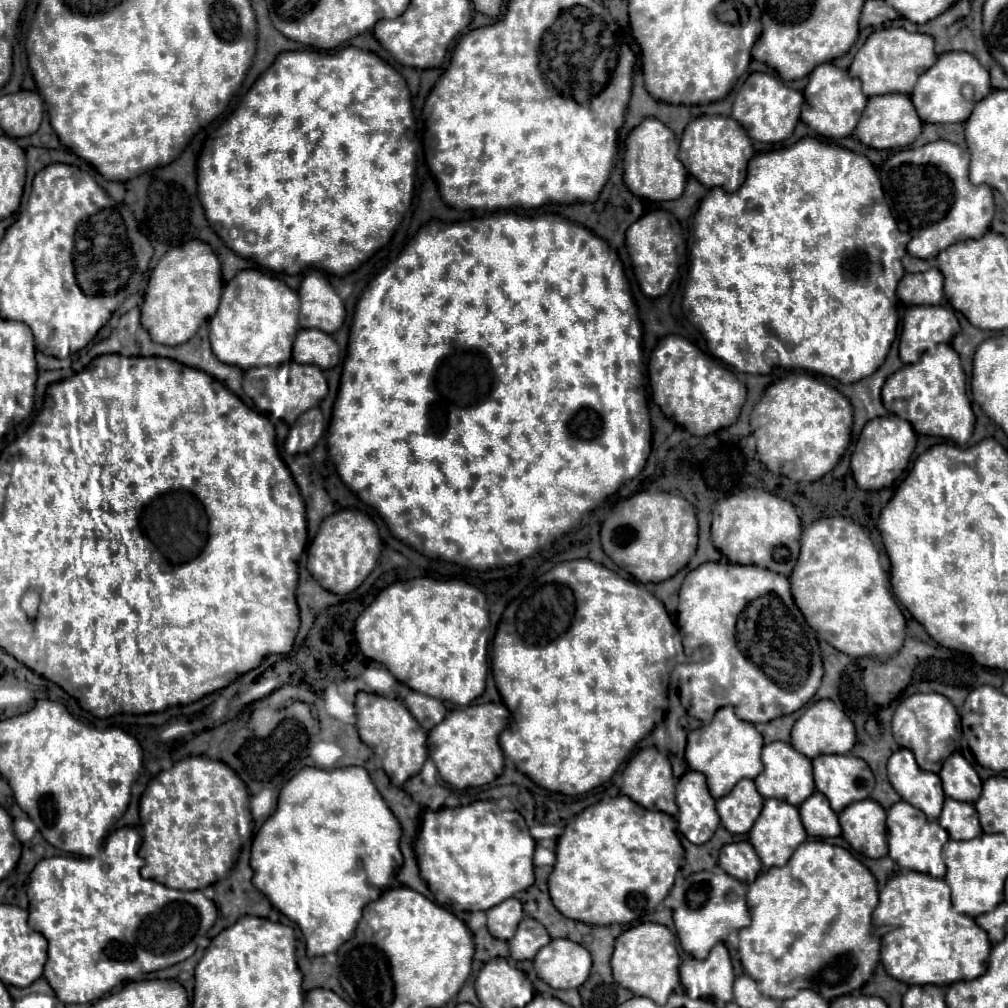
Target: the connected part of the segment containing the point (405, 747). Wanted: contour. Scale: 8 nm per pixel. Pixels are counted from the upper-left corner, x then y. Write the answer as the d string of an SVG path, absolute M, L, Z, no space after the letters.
M358 692L356 694L356 728L364 744L368 744L382 760L382 768L388 774L394 786L402 786L410 776L418 774L424 760L428 758L426 750L426 732L422 726L412 718L408 708L398 700L388 700L378 694Z

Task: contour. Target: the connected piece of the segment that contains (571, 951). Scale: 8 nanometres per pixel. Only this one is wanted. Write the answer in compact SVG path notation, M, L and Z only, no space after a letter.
M552 940L534 958L534 970L552 988L578 988L590 974L590 952L572 940Z

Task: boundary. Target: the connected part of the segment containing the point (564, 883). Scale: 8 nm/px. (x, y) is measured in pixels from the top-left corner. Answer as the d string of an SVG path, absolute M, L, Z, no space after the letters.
M628 796L605 797L598 804L580 812L558 838L556 864L548 878L550 898L560 914L570 920L578 920L592 926L630 924L644 914L656 910L656 906L670 892L684 848L676 836L676 822L664 812L644 810Z

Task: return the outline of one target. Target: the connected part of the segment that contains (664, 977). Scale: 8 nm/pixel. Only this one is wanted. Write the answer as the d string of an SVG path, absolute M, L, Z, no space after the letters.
M642 922L638 926L628 928L616 938L616 950L612 956L614 980L620 986L628 988L634 996L646 996L652 998L658 1006L664 1006L668 996L680 984L678 966L680 966L680 956L676 952L676 938L662 924Z

